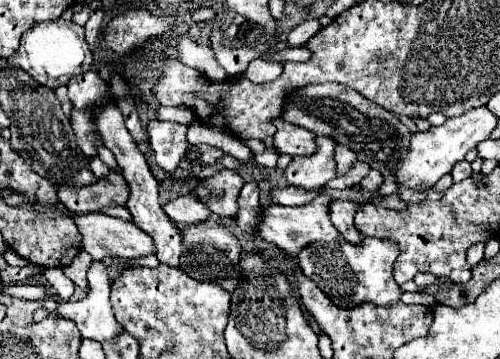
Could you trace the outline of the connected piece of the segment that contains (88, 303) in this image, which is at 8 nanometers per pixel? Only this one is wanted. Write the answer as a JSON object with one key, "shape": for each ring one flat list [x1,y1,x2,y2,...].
{"shape":[[93,261,87,273,89,293,85,299,69,303,63,301,57,307,57,315,75,321,83,339,93,339,97,343,113,341,121,333,121,325,113,317,109,303,109,279,107,269,101,261]]}

